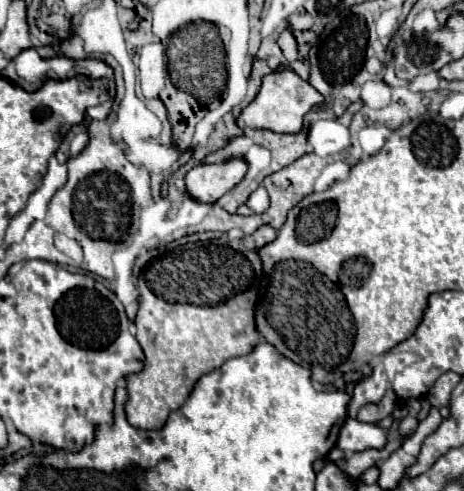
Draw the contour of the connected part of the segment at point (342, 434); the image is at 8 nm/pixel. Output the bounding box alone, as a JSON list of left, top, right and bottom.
[337,417,387,453]

